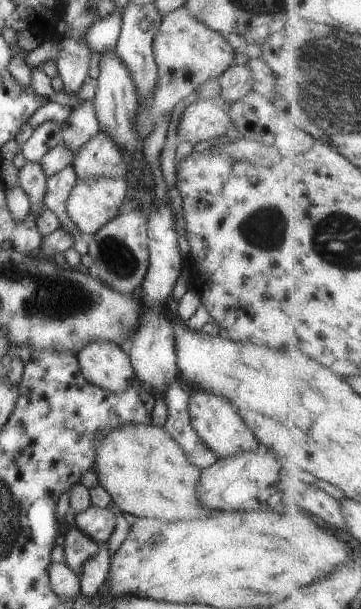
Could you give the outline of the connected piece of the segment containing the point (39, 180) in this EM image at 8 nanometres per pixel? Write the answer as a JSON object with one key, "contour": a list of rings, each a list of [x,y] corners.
{"contour":[[[25,161],[17,170],[18,184],[26,193],[30,206],[30,213],[38,216],[45,208],[43,206],[43,196],[45,191],[45,176],[40,168],[40,163],[36,161]]]}

